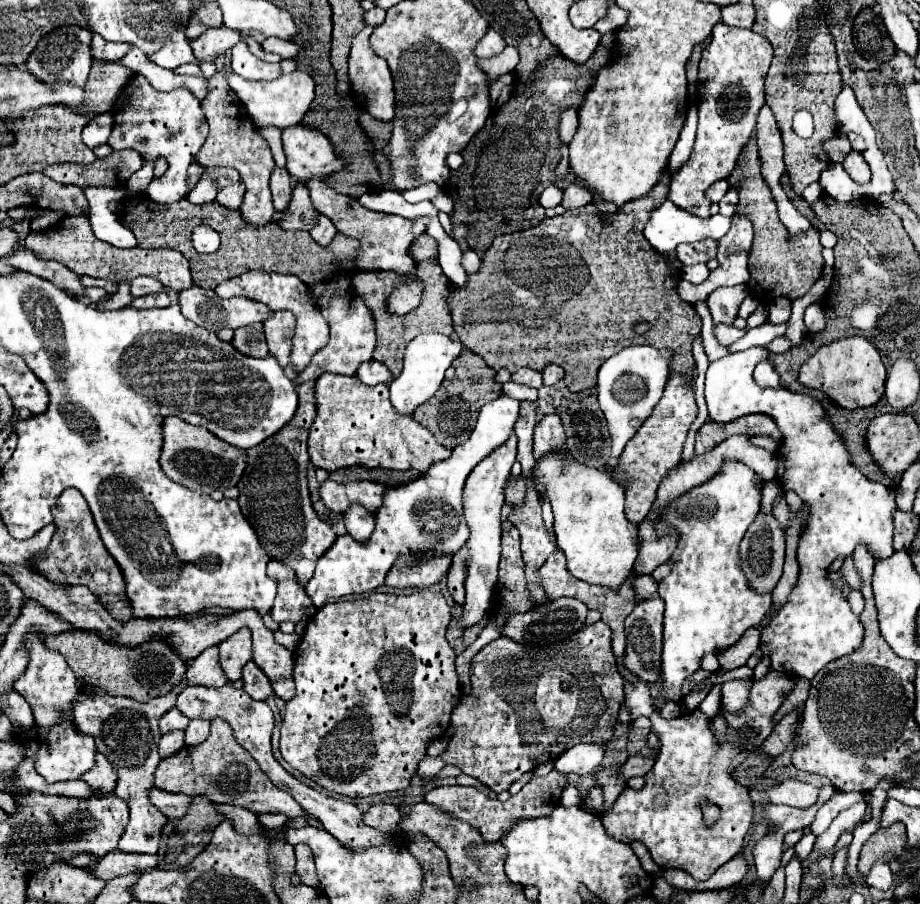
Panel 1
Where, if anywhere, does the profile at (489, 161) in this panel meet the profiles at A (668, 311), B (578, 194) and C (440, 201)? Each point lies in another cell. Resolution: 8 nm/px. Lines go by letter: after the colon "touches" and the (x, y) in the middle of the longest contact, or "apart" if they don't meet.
A: touches (509, 233)
B: touches (572, 183)
C: touches (451, 200)

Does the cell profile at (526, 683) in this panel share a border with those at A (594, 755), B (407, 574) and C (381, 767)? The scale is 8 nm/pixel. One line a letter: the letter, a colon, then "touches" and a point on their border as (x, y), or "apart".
A: touches (578, 744)
B: apart
C: touches (454, 708)

